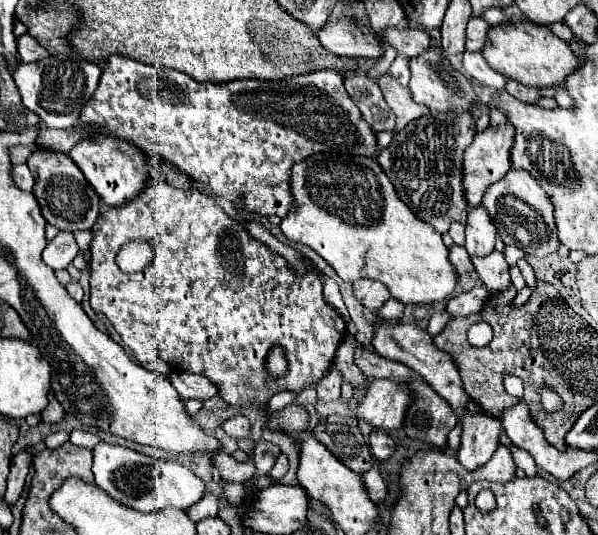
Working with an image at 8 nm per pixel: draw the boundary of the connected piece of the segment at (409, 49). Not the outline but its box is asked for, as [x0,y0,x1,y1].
[382,28,432,58]

